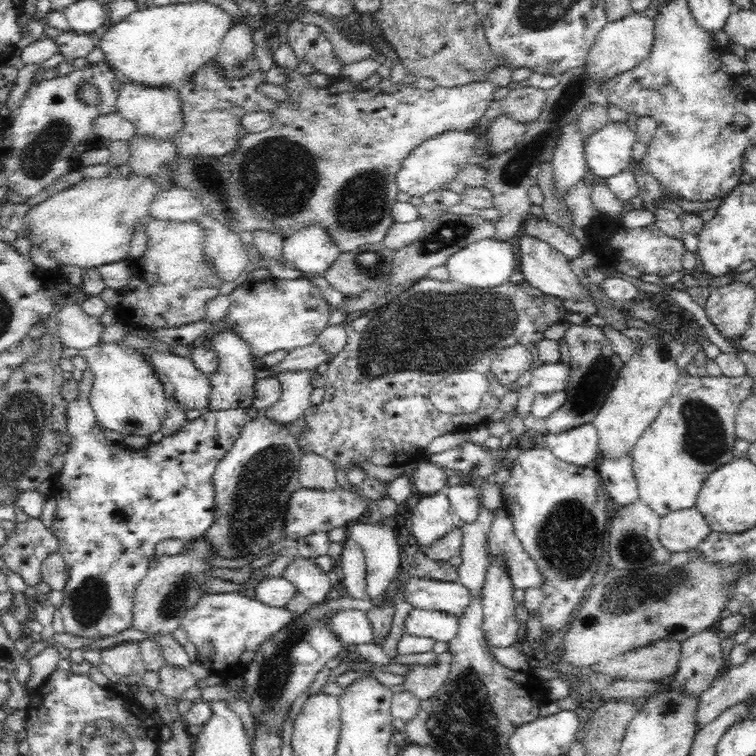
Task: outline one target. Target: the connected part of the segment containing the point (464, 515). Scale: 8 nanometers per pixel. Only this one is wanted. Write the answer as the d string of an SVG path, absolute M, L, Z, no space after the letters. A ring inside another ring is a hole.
M460 483L446 489L447 497L454 512L462 523L471 523L476 517L481 504L481 495L472 483Z

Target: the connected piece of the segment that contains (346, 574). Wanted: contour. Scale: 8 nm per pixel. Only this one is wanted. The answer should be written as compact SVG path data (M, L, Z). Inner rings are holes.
M347 536L343 541L343 549L338 559L337 586L344 590L349 596L367 600L365 594L366 582L366 561L363 550L358 543Z

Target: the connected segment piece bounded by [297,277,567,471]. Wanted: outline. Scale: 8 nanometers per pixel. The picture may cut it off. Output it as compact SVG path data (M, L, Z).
M422 278L418 280L416 288L410 287L410 290L402 292L400 296L394 298L388 303L379 303L372 310L368 310L363 314L355 315L351 317L345 324L345 331L347 332L346 346L330 360L329 367L326 371L325 382L325 395L322 402L317 405L312 405L310 408L306 408L303 412L304 422L306 423L305 430L297 436L298 445L303 454L316 454L327 458L334 466L338 466L340 470L348 471L350 463L352 466L360 467L362 462L371 462L376 466L397 466L406 463L405 456L412 458L413 452L417 454L421 453L426 446L430 445L435 438L448 433L458 433L459 431L468 431L469 429L476 427L476 424L480 424L482 420L490 416L496 405L482 406L480 405L474 412L470 414L446 414L440 412L432 402L429 400L429 394L433 385L440 382L446 375L449 375L454 371L473 370L484 373L489 378L488 396L492 398L498 398L502 400L502 396L514 388L516 382L510 385L503 385L496 379L495 374L491 371L490 365L495 354L498 354L502 348L508 348L508 346L514 346L514 344L524 344L524 346L537 346L538 342L544 338L544 332L548 326L564 321L567 313L566 308L554 308L554 306L562 306L562 299L554 298L552 296L546 296L542 292L528 286L526 282L524 284L512 284L509 280L504 282L498 288L490 288L490 290L472 290L468 288L468 292L460 292L460 294L442 294L436 290L432 290L432 284L436 284L436 280L430 278Z

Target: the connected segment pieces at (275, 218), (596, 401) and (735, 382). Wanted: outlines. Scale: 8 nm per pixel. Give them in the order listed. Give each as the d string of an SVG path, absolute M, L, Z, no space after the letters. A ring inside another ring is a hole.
M288 67L283 68L283 72L287 74L287 79L281 84L284 90L287 90L288 98L286 100L278 101L277 107L271 112L272 126L265 131L246 133L240 137L238 148L225 157L228 164L230 180L236 184L237 192L256 210L261 213L263 218L272 222L279 228L280 236L288 238L294 232L308 228L308 226L324 226L328 233L334 239L334 243L338 245L340 252L352 252L358 247L367 246L369 248L378 248L382 244L384 237L388 234L388 230L393 226L394 219L392 219L393 206L398 202L396 200L398 183L396 183L396 174L402 166L402 162L412 153L424 140L436 138L444 132L462 132L475 126L475 123L484 114L488 105L494 101L493 94L498 89L489 81L480 81L464 84L454 88L446 88L437 86L433 90L424 90L415 88L413 85L405 84L403 82L391 82L390 79L382 79L378 84L368 89L362 89L360 82L350 80L346 77L333 78L327 85L312 85L305 76L292 70Z
M571 324L563 338L570 352L568 365L571 378L565 390L566 402L546 419L549 434L559 434L592 423L623 367L623 360L610 348L609 340L600 326Z
M686 374L678 379L672 396L632 450L633 473L639 500L644 505L661 517L695 506L706 477L735 457L732 453L737 441L736 415L753 385L754 379L748 374L737 377Z

